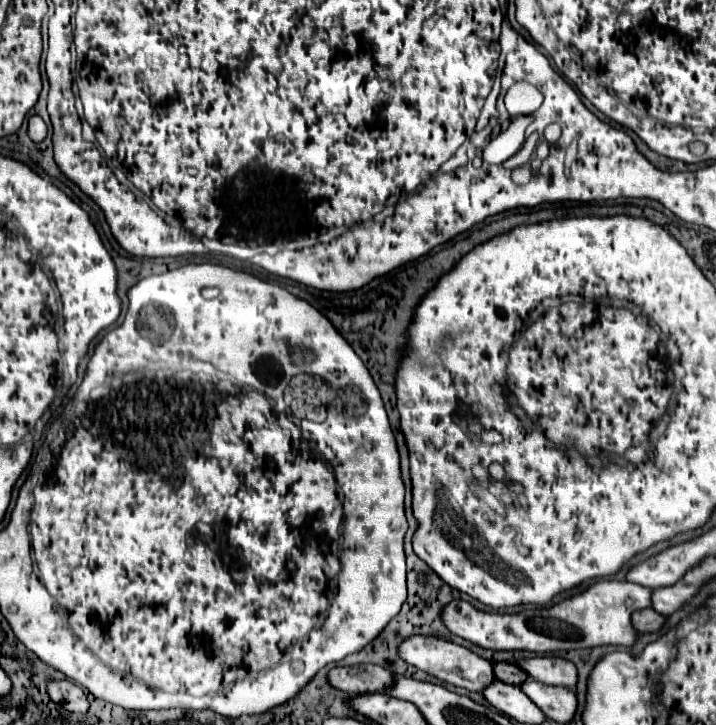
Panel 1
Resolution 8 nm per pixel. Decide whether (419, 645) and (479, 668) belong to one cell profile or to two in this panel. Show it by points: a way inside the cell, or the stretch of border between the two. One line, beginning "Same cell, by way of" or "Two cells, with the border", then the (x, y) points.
Same cell, by way of (449, 656)

